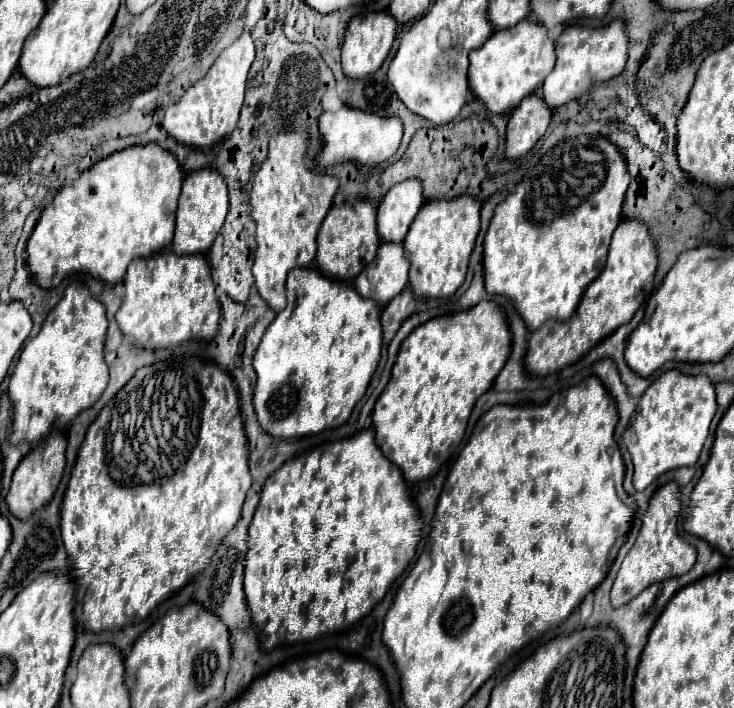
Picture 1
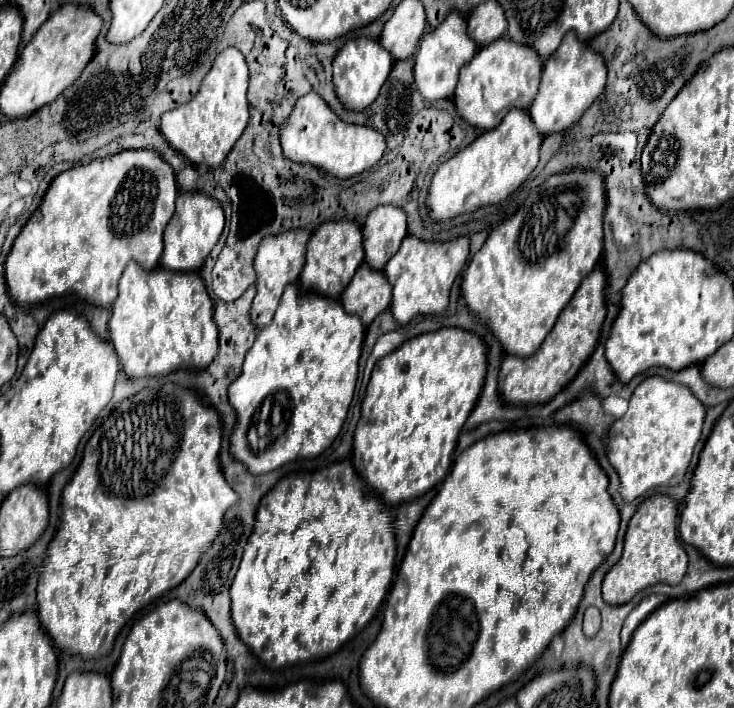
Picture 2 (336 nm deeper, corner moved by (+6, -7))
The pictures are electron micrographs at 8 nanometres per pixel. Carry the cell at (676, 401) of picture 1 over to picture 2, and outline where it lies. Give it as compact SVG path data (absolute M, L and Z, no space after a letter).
M648 377L636 387L628 411L612 425L606 439L608 459L618 471L624 501L634 501L652 487L674 485L684 479L702 433L704 415L704 405L684 385L662 377Z

